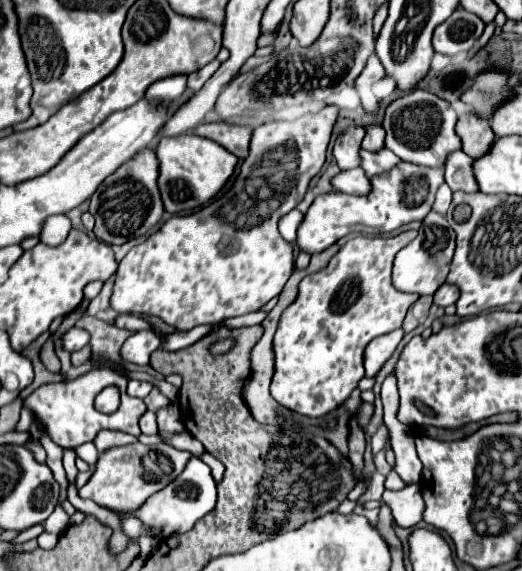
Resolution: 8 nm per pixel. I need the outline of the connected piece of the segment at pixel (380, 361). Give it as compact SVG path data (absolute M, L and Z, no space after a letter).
M392 331L386 335L380 335L376 339L372 339L364 351L364 369L366 369L366 377L374 377L380 367L390 359L390 355L394 353L394 349L398 347L398 343L402 341L404 331Z

